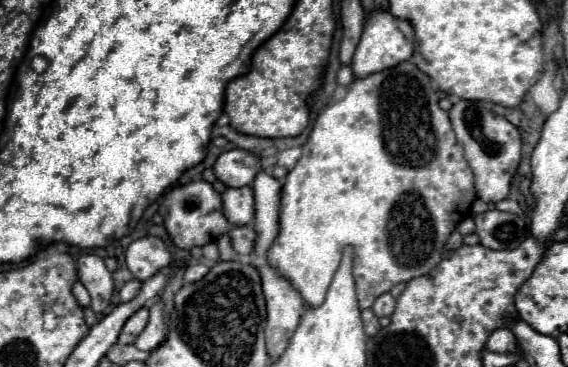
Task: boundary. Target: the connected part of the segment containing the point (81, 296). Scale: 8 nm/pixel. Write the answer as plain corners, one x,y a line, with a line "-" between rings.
80,281
74,283
72,291
74,291
74,297
76,297
76,301
78,301
80,307
88,307
90,305
90,295
88,295
88,291
84,289
84,285

